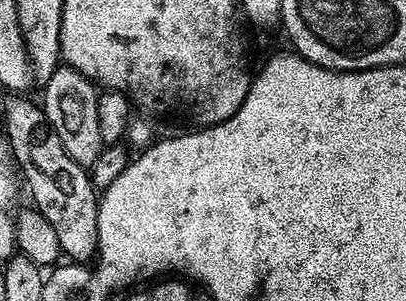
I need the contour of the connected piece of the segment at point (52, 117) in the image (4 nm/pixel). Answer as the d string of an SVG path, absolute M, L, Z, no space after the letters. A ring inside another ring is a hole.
M61 66L44 83L43 88L45 88L45 94L41 98L41 105L51 129L59 135L63 148L71 158L84 168L90 167L103 149L98 122L99 94L94 83L82 76L80 72L68 66Z

